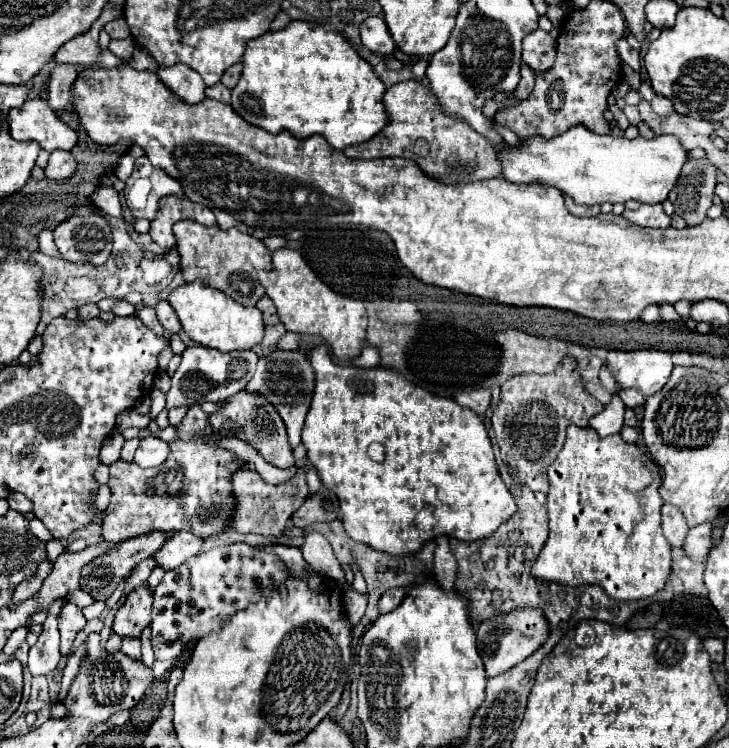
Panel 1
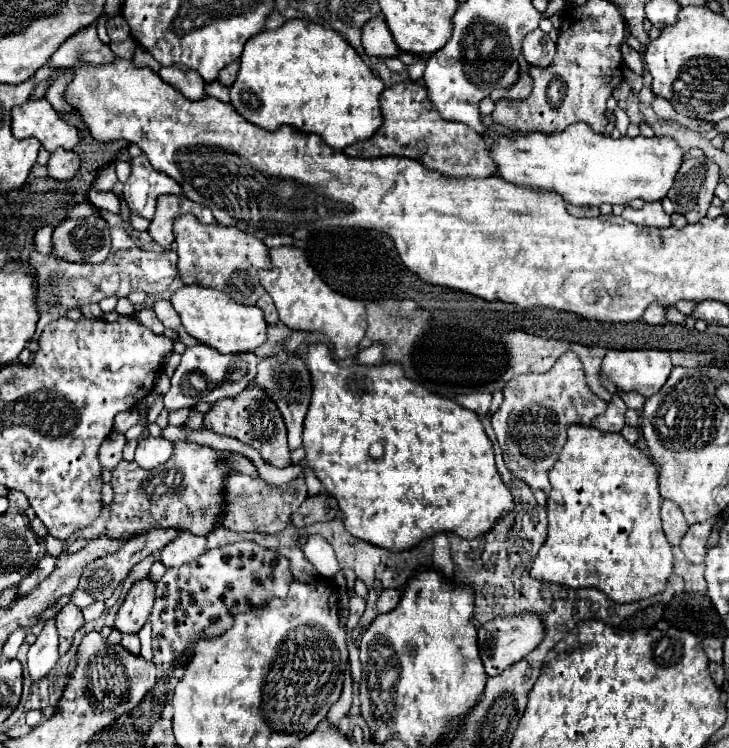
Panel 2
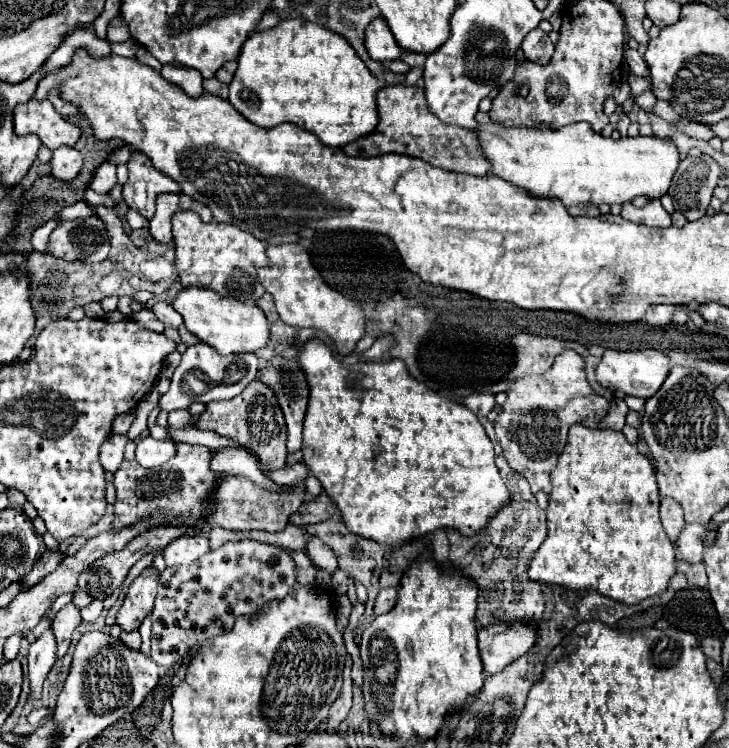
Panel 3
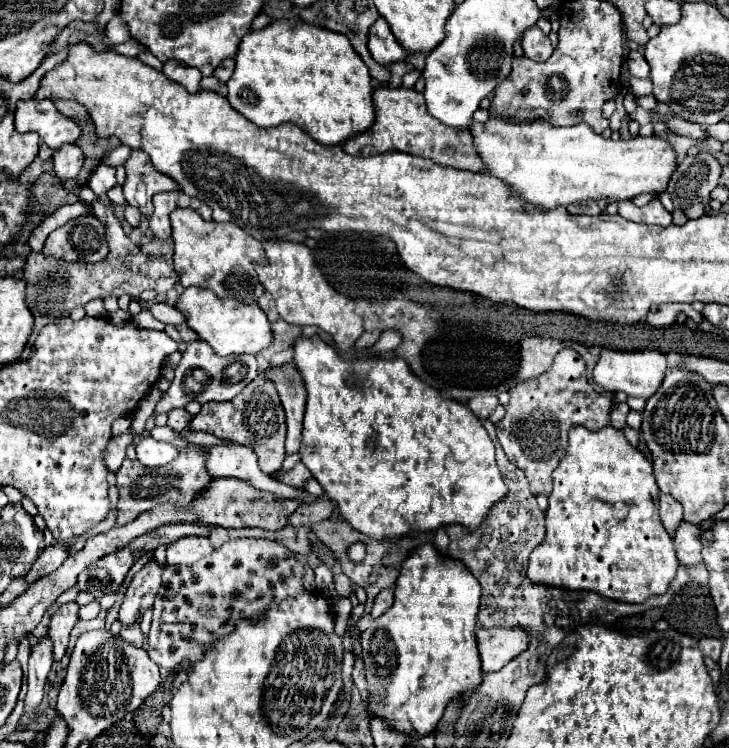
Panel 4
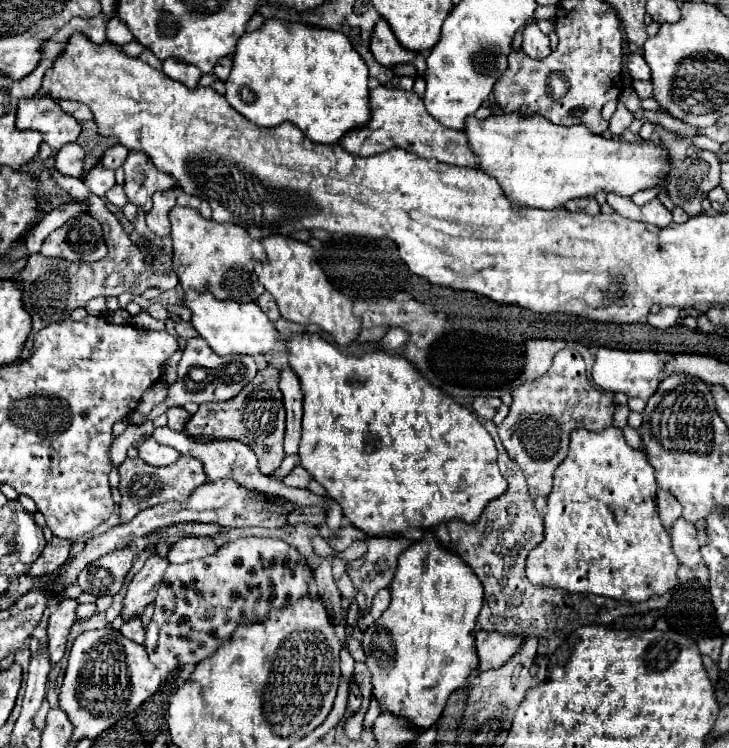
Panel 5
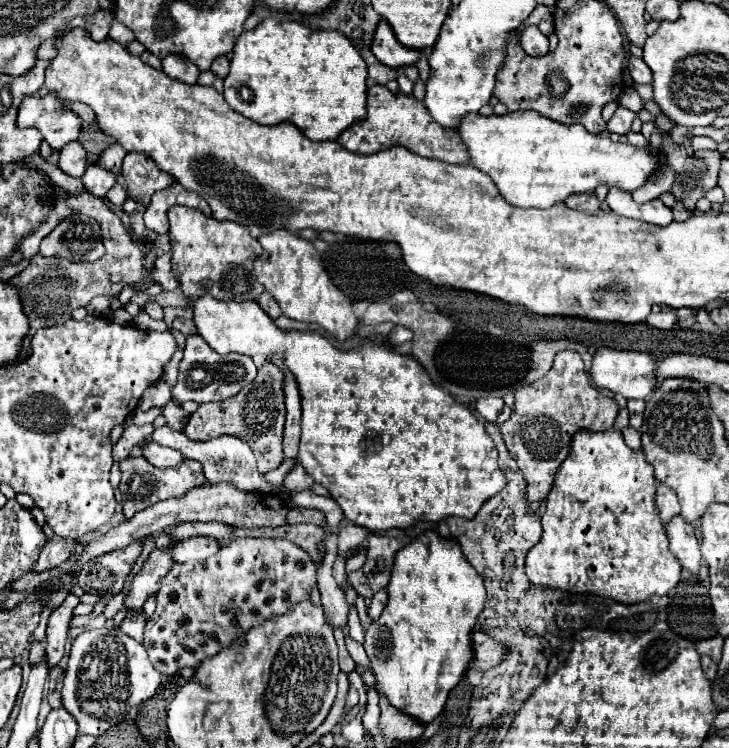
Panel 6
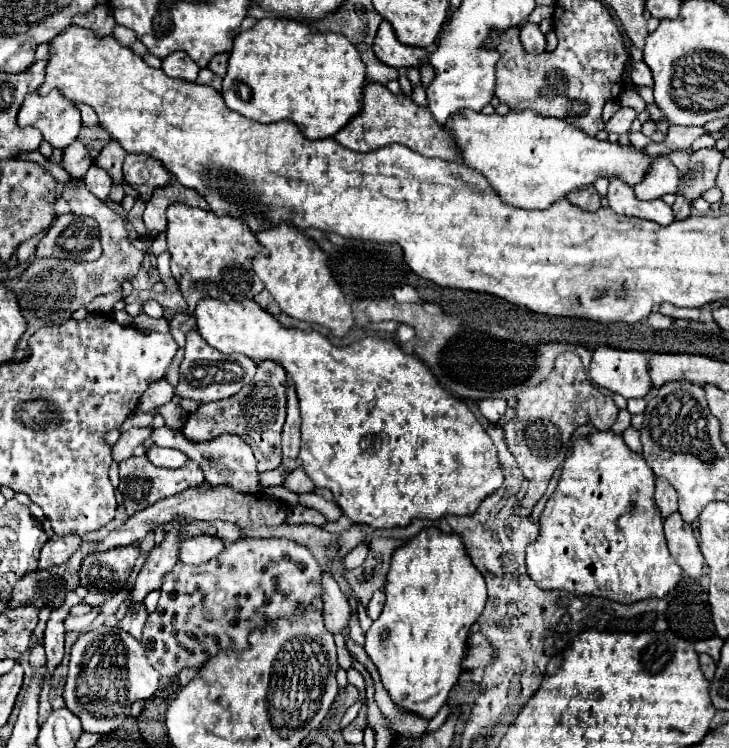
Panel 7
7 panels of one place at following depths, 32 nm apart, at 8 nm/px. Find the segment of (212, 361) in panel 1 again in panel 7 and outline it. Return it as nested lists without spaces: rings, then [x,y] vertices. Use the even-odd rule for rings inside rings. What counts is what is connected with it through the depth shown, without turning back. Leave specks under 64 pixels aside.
[[[188,332],[186,334],[186,348],[184,348],[184,360],[180,364],[180,380],[174,388],[174,396],[178,398],[190,398],[196,402],[214,402],[214,400],[224,400],[240,392],[240,388],[248,386],[252,382],[252,376],[256,374],[256,364],[244,356],[244,354],[234,354],[226,356],[208,346],[198,332]],[[134,410],[126,422],[122,424],[122,430],[128,430],[130,426],[150,426],[152,424],[152,418],[158,414],[158,410],[154,412],[140,412],[140,410]]]

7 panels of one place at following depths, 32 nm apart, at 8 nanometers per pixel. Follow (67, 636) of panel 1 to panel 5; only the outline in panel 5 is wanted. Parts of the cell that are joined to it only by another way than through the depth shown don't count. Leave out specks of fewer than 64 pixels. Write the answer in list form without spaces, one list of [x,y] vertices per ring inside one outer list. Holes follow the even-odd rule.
[[[64,600],[56,606],[56,610],[50,616],[48,624],[48,650],[50,650],[50,660],[60,662],[64,652],[66,652],[66,642],[68,642],[68,632],[72,624],[76,622],[76,600]]]

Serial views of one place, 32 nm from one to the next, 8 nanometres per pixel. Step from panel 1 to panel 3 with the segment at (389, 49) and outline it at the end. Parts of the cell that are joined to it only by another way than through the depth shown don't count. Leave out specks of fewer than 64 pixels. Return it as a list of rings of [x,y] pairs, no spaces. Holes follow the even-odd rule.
[[[376,18],[372,20],[372,24],[368,24],[366,32],[364,32],[364,46],[368,50],[368,54],[372,56],[372,60],[378,62],[390,62],[402,56],[402,48],[396,44],[388,24],[384,22],[384,18]]]

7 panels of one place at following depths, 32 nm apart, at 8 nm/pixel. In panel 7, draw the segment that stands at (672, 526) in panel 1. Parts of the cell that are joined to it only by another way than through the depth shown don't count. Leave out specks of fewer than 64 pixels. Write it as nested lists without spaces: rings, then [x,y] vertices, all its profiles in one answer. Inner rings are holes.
[[[656,478],[656,506],[662,514],[662,520],[666,520],[670,514],[678,512],[678,500],[676,500],[676,490],[662,478]]]

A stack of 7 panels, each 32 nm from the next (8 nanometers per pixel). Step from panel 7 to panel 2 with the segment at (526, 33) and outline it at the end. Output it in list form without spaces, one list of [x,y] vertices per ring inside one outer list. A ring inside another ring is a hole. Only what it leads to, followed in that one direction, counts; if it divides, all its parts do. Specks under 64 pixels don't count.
[[[536,28],[524,38],[522,56],[530,66],[538,66],[538,68],[550,66],[554,52],[556,52],[556,44],[540,28]]]

